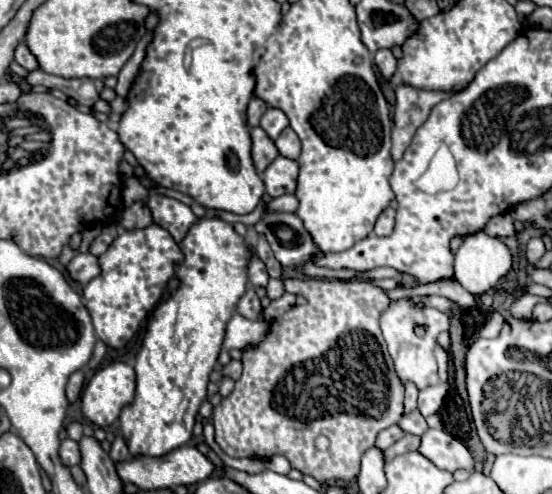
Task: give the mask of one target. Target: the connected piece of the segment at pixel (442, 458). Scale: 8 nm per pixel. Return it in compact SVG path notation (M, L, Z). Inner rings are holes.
M432 428L424 432L418 452L424 454L428 460L432 460L438 468L448 472L456 472L458 468L474 472L476 466L476 460L472 458L464 442L448 434L444 428Z

